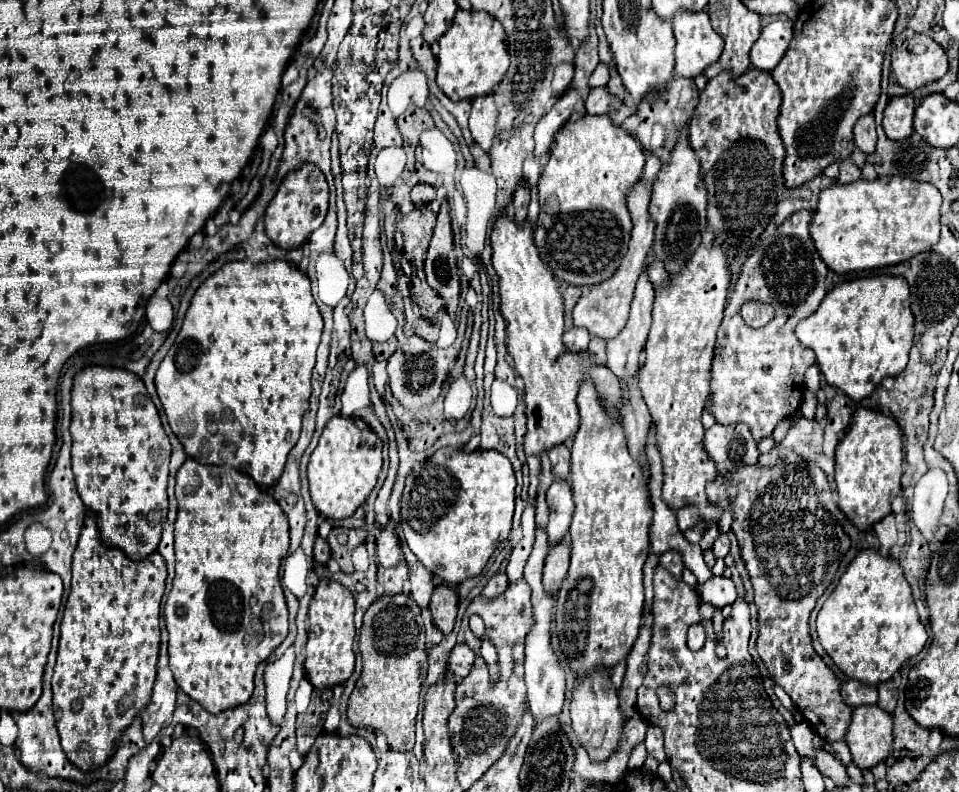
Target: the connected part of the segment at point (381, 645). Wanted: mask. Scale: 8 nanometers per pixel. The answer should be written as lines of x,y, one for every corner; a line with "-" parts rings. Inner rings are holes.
410,594
380,596
364,614
360,630
362,674
348,704
352,726
370,726
388,736
388,744
400,752
414,748
414,724
420,704
420,690
426,680
426,640
420,606

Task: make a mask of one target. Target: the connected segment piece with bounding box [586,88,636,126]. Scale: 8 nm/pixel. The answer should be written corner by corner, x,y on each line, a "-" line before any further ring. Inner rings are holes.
594,88
594,90
590,90
588,100
586,100
586,112
598,114
598,116
608,116
616,126
620,126
630,114
636,112
636,108
624,106
624,102
614,98
612,94
608,94
606,88

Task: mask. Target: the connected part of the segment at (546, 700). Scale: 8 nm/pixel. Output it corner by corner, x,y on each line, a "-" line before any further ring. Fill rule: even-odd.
536,530
536,542
532,548
532,554
526,562
524,568
524,580
530,586
532,592
532,608
534,608
534,628
528,634
526,640
526,660
524,660
524,668
526,668
526,688
528,688
528,706
530,712
534,716
534,722
540,724
540,720
546,720
548,716
558,716
564,704
564,690
566,690
566,672
562,670
560,662
554,656
554,650
550,646
550,622
552,622
552,608
554,608
554,598
550,598
544,588
542,588
542,566
546,560
550,546
548,546
548,538
544,530

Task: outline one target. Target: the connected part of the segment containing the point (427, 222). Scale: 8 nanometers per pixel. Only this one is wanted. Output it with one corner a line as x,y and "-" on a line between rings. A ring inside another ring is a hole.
414,208
406,218
400,220
398,230
404,236
404,252
408,254
416,278
424,278
424,254
428,250
436,214
430,208

